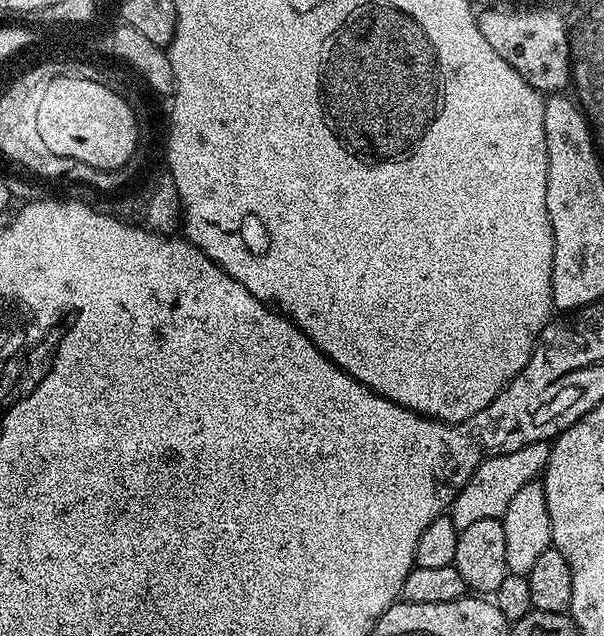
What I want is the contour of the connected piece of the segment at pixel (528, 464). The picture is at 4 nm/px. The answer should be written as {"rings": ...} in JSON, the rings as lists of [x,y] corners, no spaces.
{"rings":[[[544,441],[531,443],[514,454],[485,457],[450,505],[450,515],[455,528],[462,530],[483,518],[493,520],[503,517],[506,506],[510,504],[511,498],[514,498],[518,490],[528,483],[533,483],[547,468],[550,452],[551,443]]]}

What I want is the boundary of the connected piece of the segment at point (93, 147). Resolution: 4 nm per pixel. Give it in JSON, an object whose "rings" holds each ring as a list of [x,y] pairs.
{"rings":[[[58,77],[50,83],[38,105],[38,129],[55,154],[108,171],[122,167],[142,140],[136,114],[121,93],[79,78]]]}

